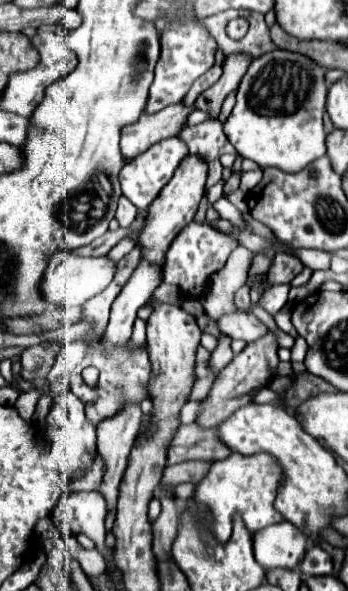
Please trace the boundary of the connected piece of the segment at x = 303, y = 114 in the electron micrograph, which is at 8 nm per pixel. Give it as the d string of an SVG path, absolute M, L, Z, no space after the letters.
M275 50L249 64L239 84L237 104L229 114L227 122L223 124L223 130L229 142L239 152L239 156L257 162L261 168L277 166L283 172L297 172L325 154L325 136L327 136L323 126L325 96L327 96L325 68L313 64L311 60L305 60L305 56L287 50Z

